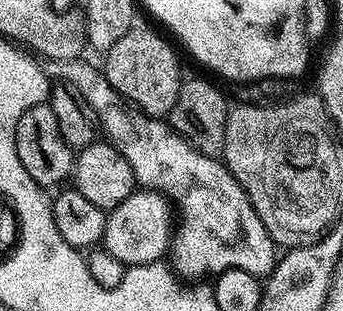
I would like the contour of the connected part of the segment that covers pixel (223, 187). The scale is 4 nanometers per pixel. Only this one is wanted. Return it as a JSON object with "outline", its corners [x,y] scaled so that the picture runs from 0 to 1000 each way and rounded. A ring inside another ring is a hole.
{"outline":[[[134,196],[125,222],[146,254],[187,257],[198,273],[230,283],[230,296],[242,296],[265,347],[277,347],[277,373],[289,373],[294,431],[364,505],[370,527],[382,527],[402,601],[452,611],[510,650],[516,637],[539,695],[542,740],[531,752],[525,743],[499,797],[499,830],[516,839],[513,865],[534,868],[545,881],[586,881],[574,887],[603,887],[598,884],[603,878],[630,887],[656,868],[706,868],[752,887],[793,884],[796,859],[805,855],[813,826],[810,794],[787,765],[778,733],[767,733],[767,707],[755,707],[720,617],[697,592],[697,579],[673,566],[653,518],[583,495],[539,444],[501,418],[490,389],[437,379],[431,367],[417,367],[391,347],[347,296],[335,296],[335,283],[324,283],[324,270],[286,215],[280,225],[265,203],[248,196]]]}

